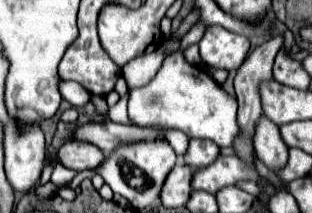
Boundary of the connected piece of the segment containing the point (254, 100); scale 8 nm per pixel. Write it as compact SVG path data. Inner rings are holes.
M272 37L268 41L264 41L262 45L258 45L248 57L246 61L240 65L236 77L234 77L234 89L236 89L236 99L238 99L238 121L240 121L240 127L244 129L244 137L240 137L240 141L236 141L236 149L238 149L238 157L252 163L252 153L254 153L254 147L252 147L252 133L254 133L254 125L262 113L262 101L260 101L260 83L264 81L272 81L272 65L274 65L274 57L278 53L278 49L282 47L284 39L282 37Z

